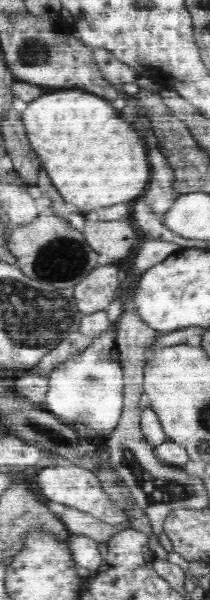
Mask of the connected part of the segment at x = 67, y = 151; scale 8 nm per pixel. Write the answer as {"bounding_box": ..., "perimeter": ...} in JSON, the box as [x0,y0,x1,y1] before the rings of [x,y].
{"bounding_box":[23,89,153,211],"perimeter":[[[64,89],[56,93],[44,94],[34,103],[28,103],[23,112],[23,123],[29,141],[40,157],[44,169],[48,171],[54,187],[60,191],[66,203],[76,205],[82,211],[92,211],[98,207],[108,207],[140,197],[153,175],[147,143],[133,123],[118,117],[118,111],[110,101],[93,93],[82,93],[80,89]]]}

